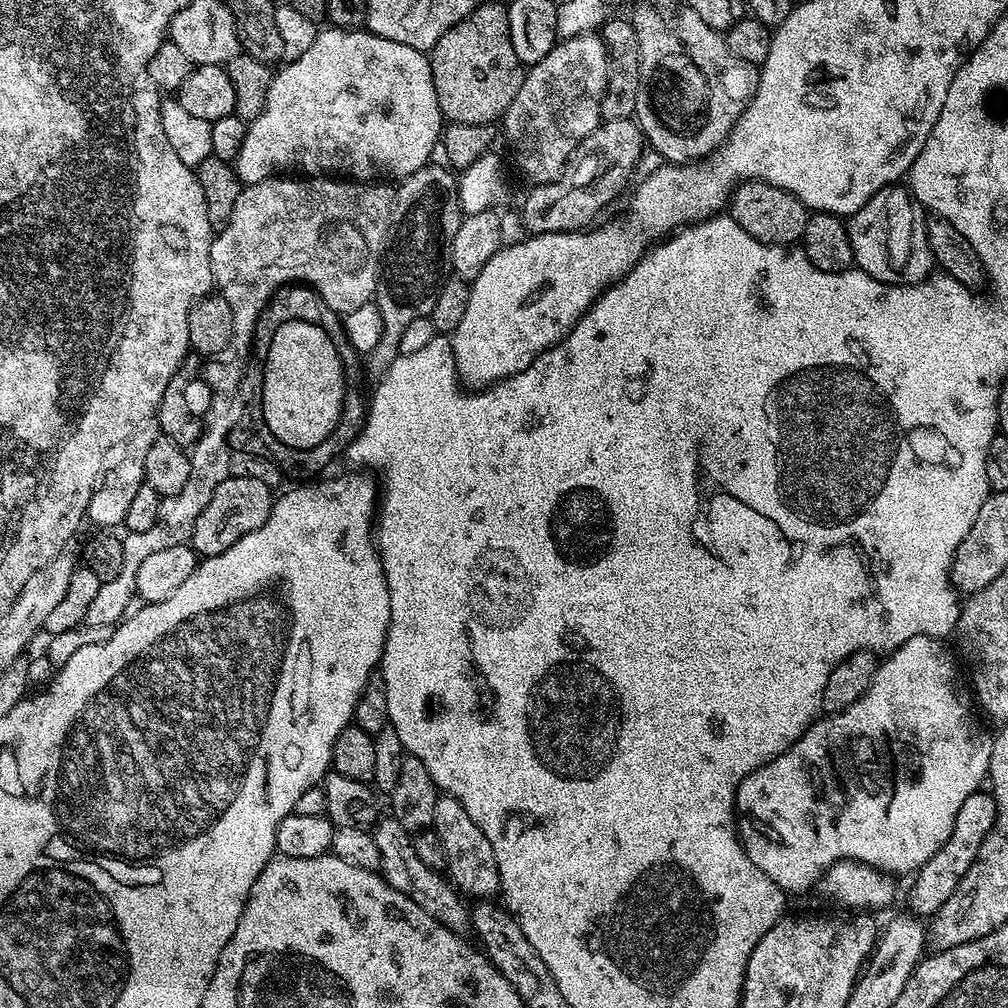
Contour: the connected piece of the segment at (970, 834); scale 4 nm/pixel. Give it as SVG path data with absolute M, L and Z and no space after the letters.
M981 790L970 794L966 802L958 809L958 818L954 818L954 830L950 830L950 838L930 858L930 862L917 868L914 873L916 881L912 884L912 889L908 892L908 904L913 913L921 918L931 918L954 894L958 882L970 870L970 866L978 858L978 850L982 850L982 842L986 842L986 834L996 825L996 799L992 797L991 791Z

